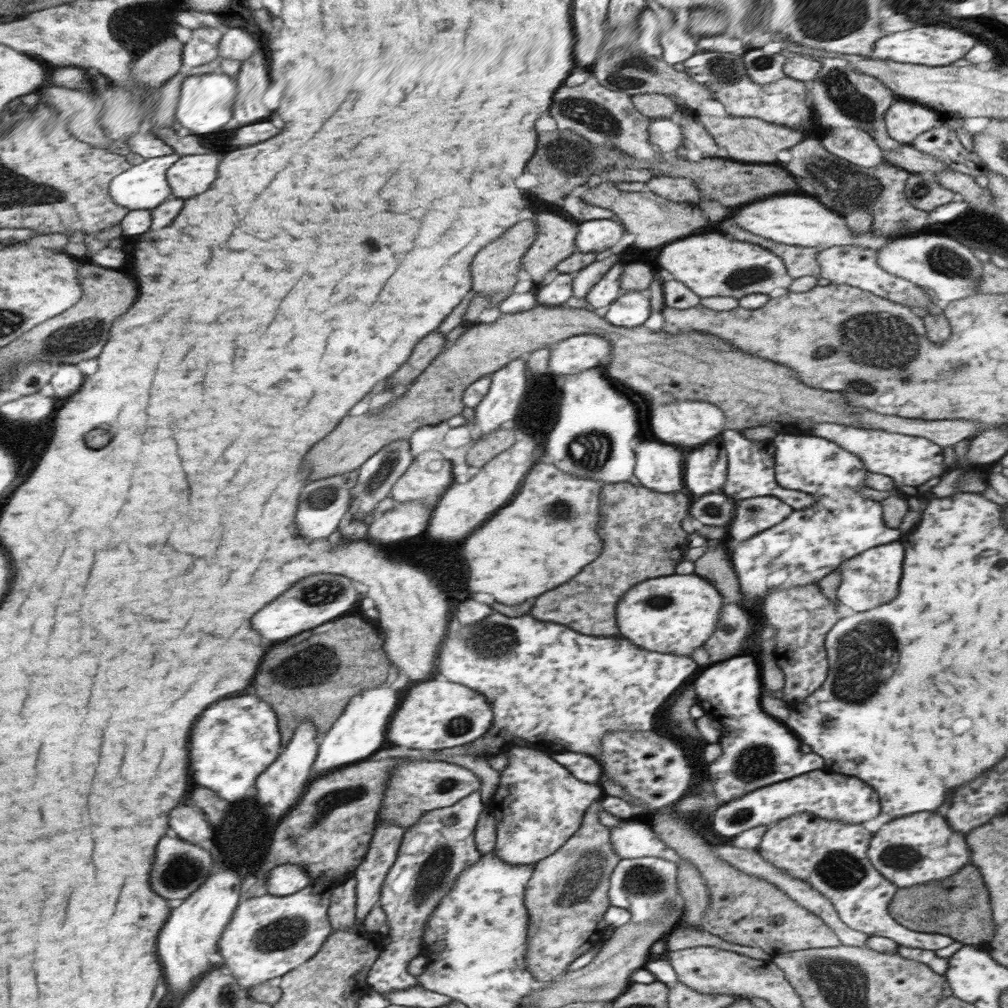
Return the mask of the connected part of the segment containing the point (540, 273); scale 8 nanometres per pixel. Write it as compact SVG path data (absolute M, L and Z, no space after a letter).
M529 212L538 227L538 236L522 259L523 269L529 274L535 287L545 277L545 273L555 269L575 252L573 238L575 226L563 218L547 212Z

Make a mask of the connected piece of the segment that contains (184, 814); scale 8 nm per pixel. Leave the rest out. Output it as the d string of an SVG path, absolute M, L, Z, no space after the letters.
M179 806L179 810L171 814L171 828L175 830L177 837L195 844L213 836L213 830L209 828L205 814L201 809L191 806Z

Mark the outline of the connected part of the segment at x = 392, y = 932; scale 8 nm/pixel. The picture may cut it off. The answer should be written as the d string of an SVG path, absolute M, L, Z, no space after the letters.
M478 791L467 794L455 805L423 814L415 824L407 828L407 834L403 833L403 846L399 845L398 848L399 862L395 862L395 870L386 875L383 902L377 902L387 916L387 935L391 941L381 948L367 974L367 982L373 993L405 990L418 985L418 979L409 972L410 961L421 952L426 921L434 908L455 886L459 874L481 857L474 842L474 830L478 818L485 811L484 806Z

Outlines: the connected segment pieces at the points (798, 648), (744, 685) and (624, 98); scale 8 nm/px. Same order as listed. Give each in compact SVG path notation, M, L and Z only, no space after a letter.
M816 583L807 585L795 586L789 589L777 589L767 593L766 600L763 600L760 606L760 614L762 625L775 627L775 649L774 656L778 668L781 669L784 676L784 685L780 689L783 692L783 697L780 699L783 702L803 702L805 696L809 696L813 690L817 690L819 685L825 680L828 664L825 654L824 638L827 631L833 628L835 622L839 621L841 616L837 612L837 606L827 599Z
M741 654L706 666L697 680L695 680L695 694L697 702L701 706L704 715L710 720L716 720L722 726L721 737L718 744L721 746L721 755L709 764L709 779L714 783L714 793L719 804L729 800L740 798L745 792L751 792L761 786L765 786L781 780L789 780L811 770L824 768L821 757L813 753L803 754L800 752L800 743L793 737L793 734L779 720L770 717L761 709L760 693L763 686L760 683L758 660L751 654Z
M593 76L587 77L585 82L577 84L577 86L559 86L559 90L555 92L555 106L551 106L549 116L555 120L558 132L567 133L570 131L573 134L579 134L581 138L591 142L593 146L609 146L609 148L619 150L621 154L633 156L636 160L658 160L659 151L650 142L650 118L635 110L630 96L625 92L615 88L609 90L601 86Z

